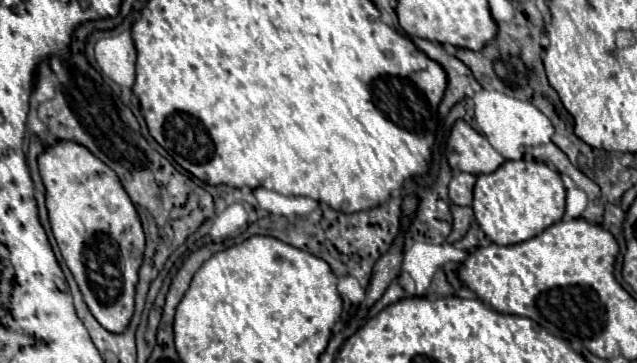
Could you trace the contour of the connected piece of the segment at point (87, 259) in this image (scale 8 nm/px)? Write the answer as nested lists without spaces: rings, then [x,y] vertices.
[[[56,140],[38,156],[38,168],[46,188],[46,208],[54,238],[90,312],[106,330],[124,332],[134,312],[134,288],[138,282],[138,268],[144,258],[144,232],[134,204],[122,188],[116,172],[102,164],[102,160],[98,160],[88,148],[82,148],[82,144]]]

